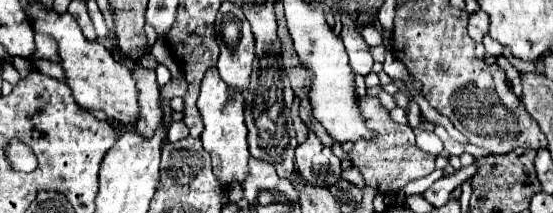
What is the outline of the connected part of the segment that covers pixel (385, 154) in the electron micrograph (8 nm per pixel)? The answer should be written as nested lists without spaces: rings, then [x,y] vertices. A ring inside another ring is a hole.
[[[361,97],[357,101],[357,107],[361,107],[361,115],[365,123],[369,123],[369,129],[375,133],[373,139],[359,139],[353,143],[353,149],[349,151],[351,165],[359,169],[359,173],[365,179],[365,187],[375,189],[377,193],[391,193],[401,191],[409,181],[429,175],[435,169],[433,155],[421,151],[415,143],[415,133],[409,125],[395,123],[389,117],[389,111],[377,101],[377,97]]]

